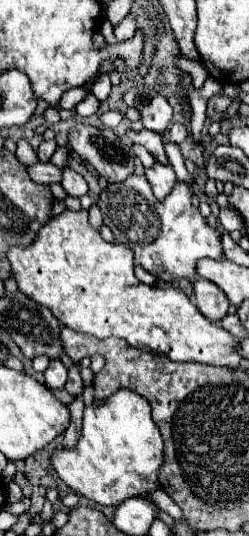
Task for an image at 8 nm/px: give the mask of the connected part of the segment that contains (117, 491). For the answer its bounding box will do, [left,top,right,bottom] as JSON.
[51,389,163,507]

